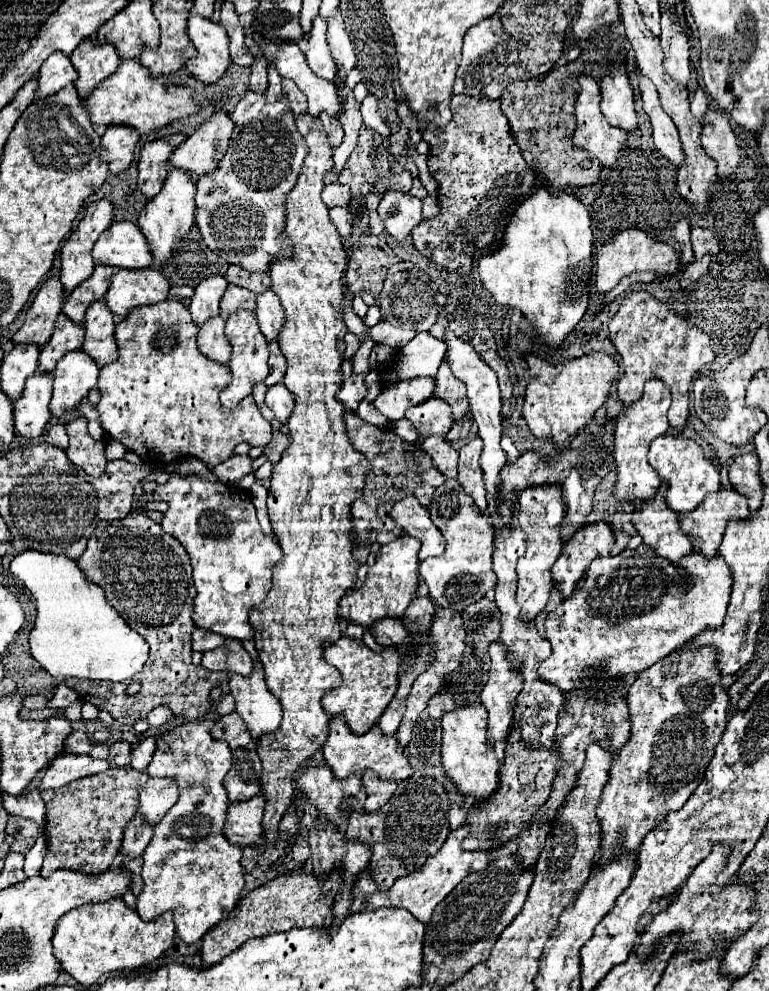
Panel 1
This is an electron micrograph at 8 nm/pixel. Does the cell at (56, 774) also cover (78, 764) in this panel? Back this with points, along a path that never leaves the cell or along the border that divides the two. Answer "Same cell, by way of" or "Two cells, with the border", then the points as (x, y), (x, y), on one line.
Same cell, by way of (69, 777)

